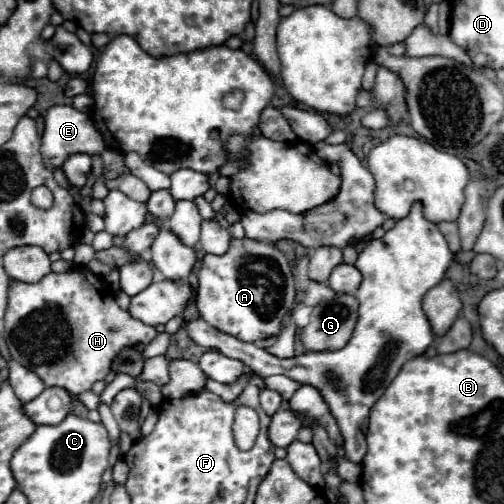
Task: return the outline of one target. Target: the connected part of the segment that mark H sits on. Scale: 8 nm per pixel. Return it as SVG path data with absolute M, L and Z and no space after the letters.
M72 268L64 274L56 274L56 272L50 272L48 276L44 276L40 282L36 284L26 284L26 282L12 282L10 286L10 292L8 292L8 308L6 308L6 316L4 316L4 340L8 344L8 350L12 354L12 360L16 360L18 364L26 366L28 370L32 370L46 386L60 386L60 388L66 388L72 396L78 396L82 392L88 392L92 388L92 384L96 380L104 380L110 372L110 366L114 362L114 358L118 356L118 352L122 352L124 348L130 348L130 346L138 346L138 344L150 344L154 338L156 338L156 328L154 326L148 326L148 324L142 324L140 320L132 318L128 312L124 312L118 304L116 304L116 298L114 294L104 286L104 282L92 274L88 268Z

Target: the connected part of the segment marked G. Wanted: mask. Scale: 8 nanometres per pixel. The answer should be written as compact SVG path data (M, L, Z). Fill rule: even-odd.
M336 294L332 302L318 304L310 324L302 328L300 340L308 352L340 350L350 340L358 322L358 300L350 294Z

